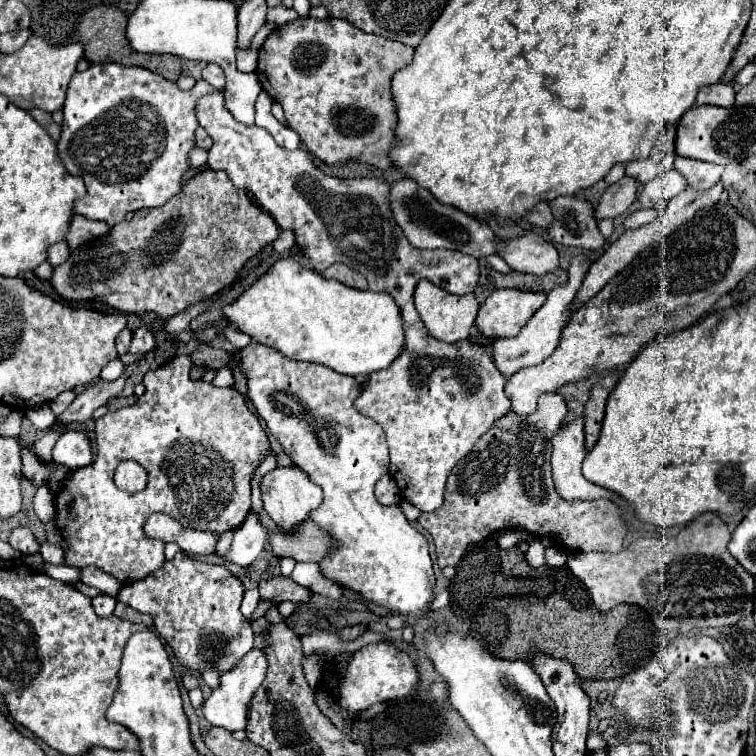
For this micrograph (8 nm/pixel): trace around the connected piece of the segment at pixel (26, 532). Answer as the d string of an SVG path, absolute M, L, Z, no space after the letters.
M18 526L10 534L8 542L10 542L10 546L14 550L18 550L22 554L36 554L40 550L40 544L36 542L36 538L34 538L34 534L32 534L32 530L28 526Z

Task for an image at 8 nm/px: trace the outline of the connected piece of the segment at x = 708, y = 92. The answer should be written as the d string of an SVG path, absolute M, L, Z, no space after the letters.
M718 82L714 86L702 88L698 92L696 104L712 104L712 106L722 106L722 108L734 106L734 90L732 90L732 84Z

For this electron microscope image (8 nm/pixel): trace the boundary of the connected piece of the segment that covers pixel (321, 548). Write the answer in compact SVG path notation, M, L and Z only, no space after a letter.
M304 522L294 534L274 534L270 538L272 552L278 558L290 556L296 562L322 562L336 550L336 542L326 530L314 526L314 522Z

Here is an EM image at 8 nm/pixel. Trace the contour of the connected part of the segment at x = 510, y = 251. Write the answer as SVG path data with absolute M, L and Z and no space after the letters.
M526 232L522 238L500 242L500 256L516 272L548 274L560 266L560 256L554 242L544 240L536 232Z

